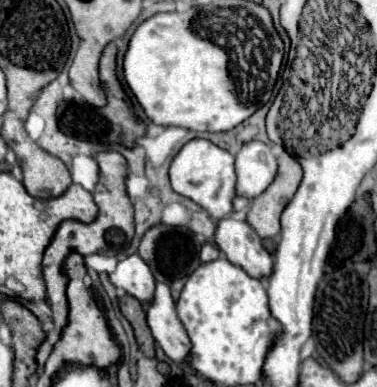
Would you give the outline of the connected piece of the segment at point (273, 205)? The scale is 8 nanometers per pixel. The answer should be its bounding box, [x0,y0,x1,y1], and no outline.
[246,153,302,239]

